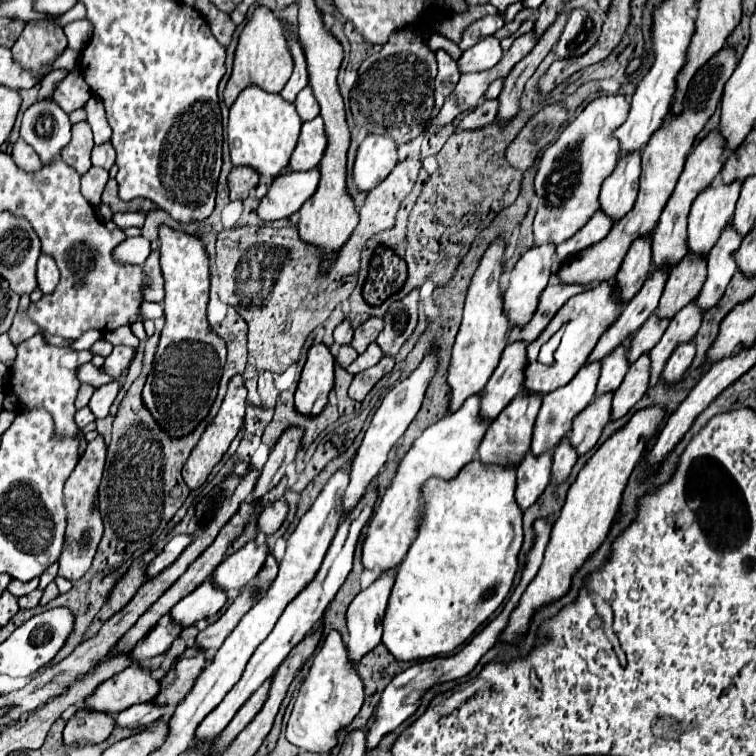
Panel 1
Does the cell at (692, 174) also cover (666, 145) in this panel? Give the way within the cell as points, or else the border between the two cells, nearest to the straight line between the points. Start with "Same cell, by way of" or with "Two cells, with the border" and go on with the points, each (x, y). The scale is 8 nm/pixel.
Two cells, with the border (652, 235), (658, 224), (661, 212), (667, 200), (671, 197), (679, 176), (683, 173), (685, 160), (696, 143)

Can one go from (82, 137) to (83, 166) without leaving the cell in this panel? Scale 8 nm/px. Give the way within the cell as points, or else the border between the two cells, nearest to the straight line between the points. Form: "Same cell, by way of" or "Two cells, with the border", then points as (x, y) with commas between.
Same cell, by way of (85, 152)

